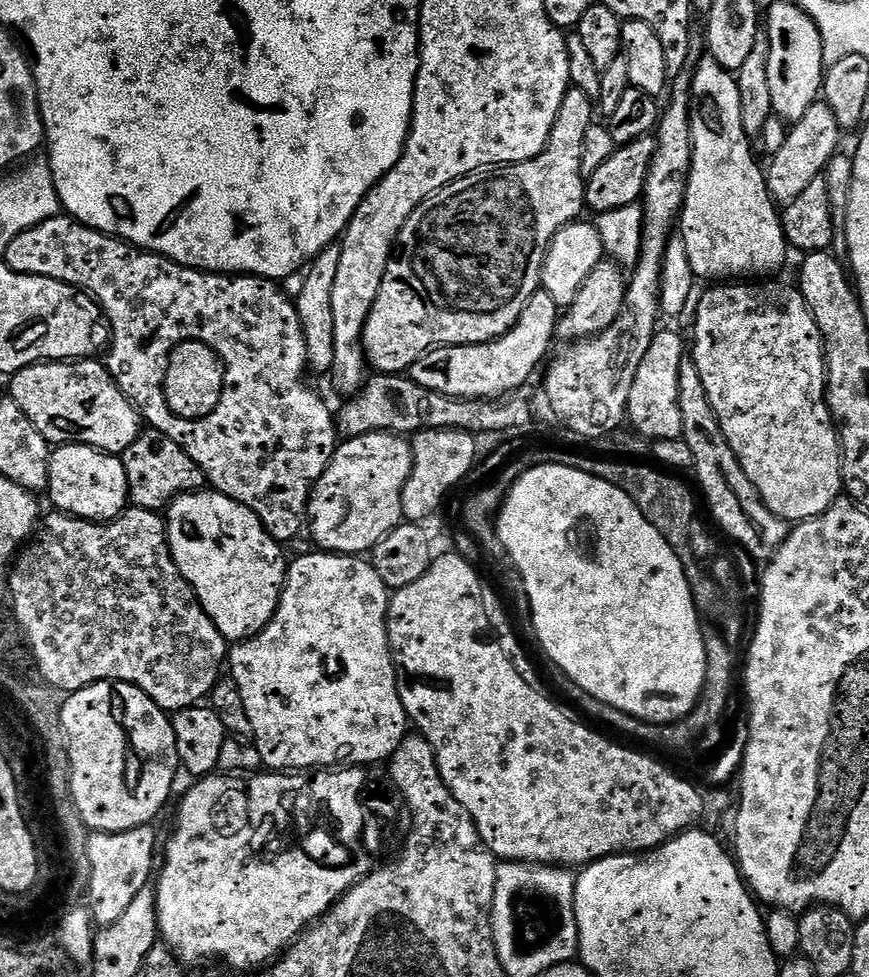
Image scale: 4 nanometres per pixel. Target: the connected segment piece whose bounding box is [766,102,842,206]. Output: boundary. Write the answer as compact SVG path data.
M818 102L802 114L788 129L788 137L782 150L778 154L770 157L770 163L766 168L766 179L768 182L768 193L777 205L786 206L794 202L825 171L825 168L831 162L832 157L837 155L840 144L842 129L838 126L838 118L834 118L834 110L823 102Z

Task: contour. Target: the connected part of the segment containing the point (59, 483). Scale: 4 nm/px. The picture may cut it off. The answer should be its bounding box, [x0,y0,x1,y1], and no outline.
[46,444,130,522]

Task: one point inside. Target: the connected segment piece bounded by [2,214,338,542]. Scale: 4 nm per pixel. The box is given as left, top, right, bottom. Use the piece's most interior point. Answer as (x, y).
(271, 437)

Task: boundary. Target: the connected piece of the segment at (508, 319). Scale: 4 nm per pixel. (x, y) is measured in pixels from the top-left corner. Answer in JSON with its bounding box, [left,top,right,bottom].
[362,87,594,373]

